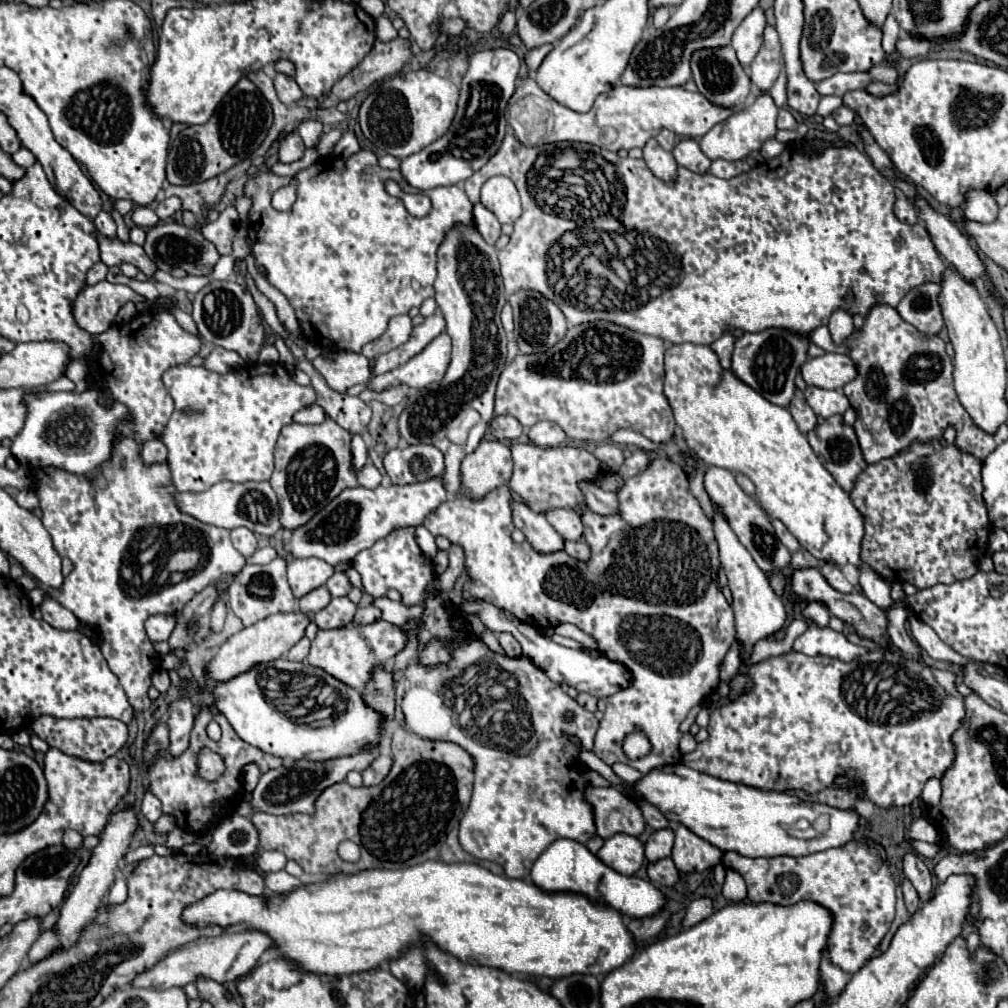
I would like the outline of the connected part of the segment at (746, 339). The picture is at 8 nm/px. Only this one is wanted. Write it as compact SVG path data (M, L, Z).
M765 329L759 333L743 333L735 341L731 371L735 373L735 377L739 377L743 383L747 383L751 389L755 389L767 401L771 401L779 407L787 407L791 403L791 397L795 391L797 369L807 359L807 347L809 347L807 337L793 335L785 329Z

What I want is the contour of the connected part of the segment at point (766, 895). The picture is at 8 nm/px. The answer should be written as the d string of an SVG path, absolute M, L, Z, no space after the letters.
M851 841L843 847L797 859L749 859L729 851L723 855L723 865L741 873L747 883L747 899L751 903L773 903L785 907L799 901L813 901L833 915L827 949L821 961L821 985L827 1001L837 997L849 979L873 957L895 917L895 883L885 861L885 849L875 843Z

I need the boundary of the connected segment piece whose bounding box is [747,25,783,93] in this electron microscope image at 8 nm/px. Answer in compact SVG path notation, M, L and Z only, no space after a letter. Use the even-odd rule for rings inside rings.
M767 25L765 33L763 33L763 39L765 41L763 41L763 45L761 45L761 49L759 49L757 57L753 59L747 73L749 73L751 81L753 81L753 85L759 91L767 93L773 87L773 83L775 83L775 79L777 79L777 75L781 73L783 67L781 67L779 33L775 33L775 27Z

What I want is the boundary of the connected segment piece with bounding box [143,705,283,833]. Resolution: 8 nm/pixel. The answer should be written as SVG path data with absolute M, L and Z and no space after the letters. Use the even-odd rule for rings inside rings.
M207 705L199 707L199 711L195 715L195 727L191 731L191 743L179 757L173 757L169 753L169 729L165 723L159 723L151 731L151 735L147 737L145 751L143 751L143 769L145 769L149 791L161 799L163 813L173 815L177 827L179 829L187 827L191 833L203 833L203 831L209 831L217 825L213 821L217 815L217 805L223 807L225 813L235 811L235 807L241 801L241 773L243 773L243 767L249 763L255 763L261 773L283 767L283 759L279 759L275 755L267 755L267 753L259 751L257 747L241 741L237 737L237 733L233 731L233 727L227 723L227 719L221 713L217 713L217 715L211 713L211 709ZM211 719L215 719L223 729L221 741L211 741L205 733L205 727ZM201 749L211 749L225 763L225 771L215 781L205 781L199 777L199 753L201 753Z

